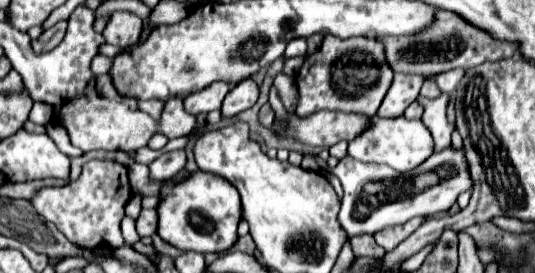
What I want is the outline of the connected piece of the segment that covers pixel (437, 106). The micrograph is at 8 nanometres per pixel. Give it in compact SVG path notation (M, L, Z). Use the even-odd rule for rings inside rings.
M440 94L436 100L428 100L428 98L420 98L420 104L424 106L424 114L422 114L422 122L426 124L426 128L434 134L434 144L436 144L436 152L444 150L450 144L450 134L454 130L454 126L448 122L446 118L446 108L448 108L448 94Z

